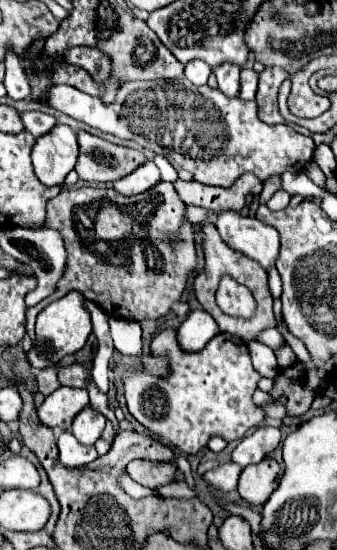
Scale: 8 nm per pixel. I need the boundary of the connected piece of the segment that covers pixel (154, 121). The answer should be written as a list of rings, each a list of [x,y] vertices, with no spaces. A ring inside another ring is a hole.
[[[185,78],[175,80],[151,80],[151,82],[125,82],[115,96],[115,102],[103,104],[101,98],[87,96],[85,92],[79,92],[71,86],[55,86],[51,88],[51,100],[47,100],[47,106],[61,110],[75,120],[81,120],[101,132],[113,134],[123,140],[133,140],[141,148],[147,148],[155,154],[165,156],[175,170],[187,170],[195,176],[197,182],[209,184],[209,186],[231,186],[241,174],[251,172],[259,180],[267,180],[275,174],[283,172],[301,172],[307,162],[313,158],[315,144],[309,136],[303,136],[295,132],[287,124],[275,124],[269,126],[257,118],[257,104],[245,102],[241,98],[227,98],[217,88],[195,86],[187,82]]]

